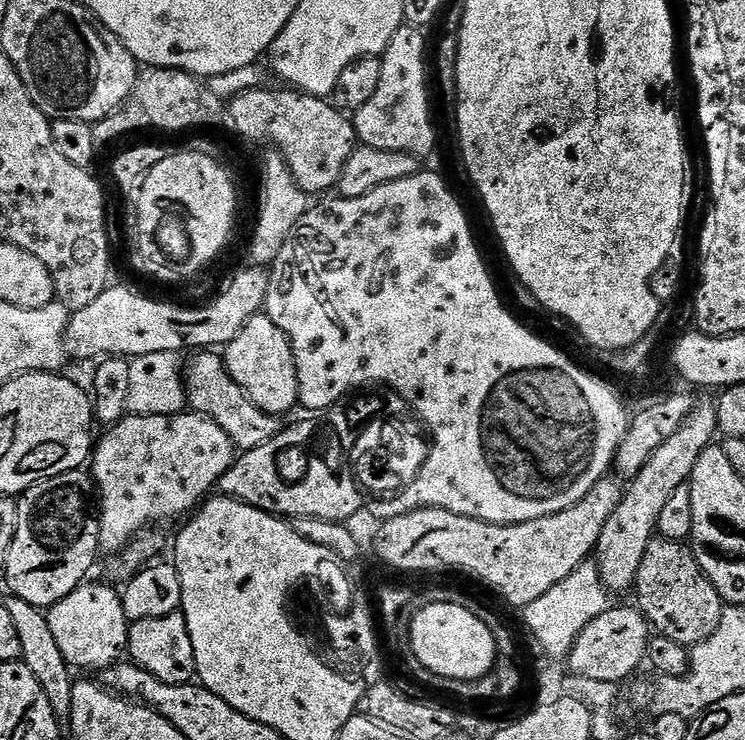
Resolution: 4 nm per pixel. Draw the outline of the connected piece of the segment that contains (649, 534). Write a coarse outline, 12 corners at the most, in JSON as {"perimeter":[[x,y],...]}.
{"perimeter":[[693,407],[627,481],[594,563],[613,593],[633,587],[666,502],[717,439]]}

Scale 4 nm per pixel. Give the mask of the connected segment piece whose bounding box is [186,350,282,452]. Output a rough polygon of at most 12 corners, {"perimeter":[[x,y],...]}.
{"perimeter":[[223,355],[186,364],[187,407],[208,416],[240,452],[280,433],[234,382]]}

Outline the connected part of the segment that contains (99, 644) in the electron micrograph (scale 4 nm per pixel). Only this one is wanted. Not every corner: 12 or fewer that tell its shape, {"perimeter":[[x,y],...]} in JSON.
{"perimeter":[[79,584],[47,609],[69,668],[103,670],[128,651],[124,598]]}

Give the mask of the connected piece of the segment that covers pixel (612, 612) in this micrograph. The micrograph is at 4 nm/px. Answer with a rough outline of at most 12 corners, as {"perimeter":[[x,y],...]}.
{"perimeter":[[610,606],[568,652],[573,676],[619,685],[645,663],[650,625]]}

